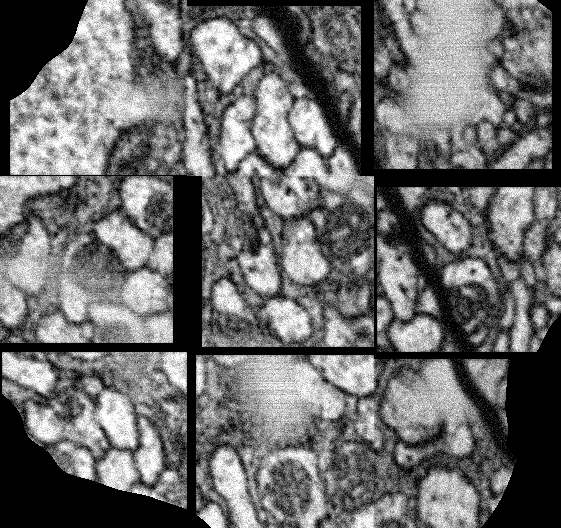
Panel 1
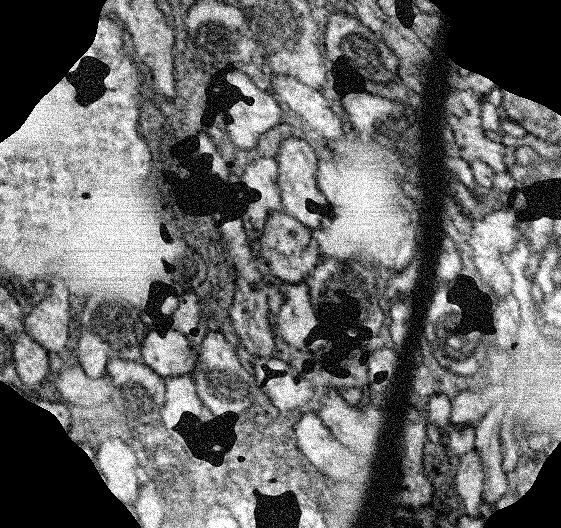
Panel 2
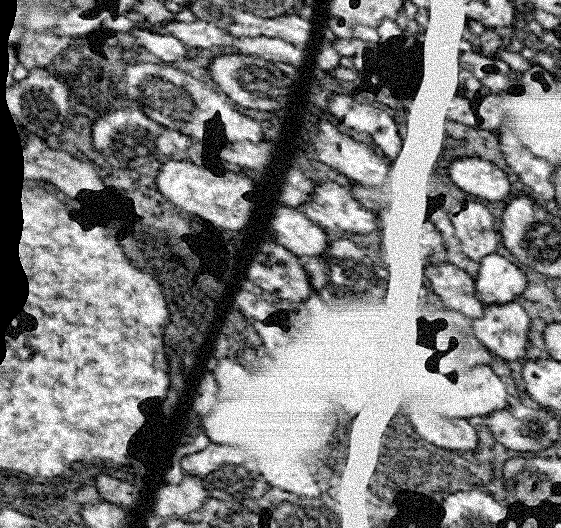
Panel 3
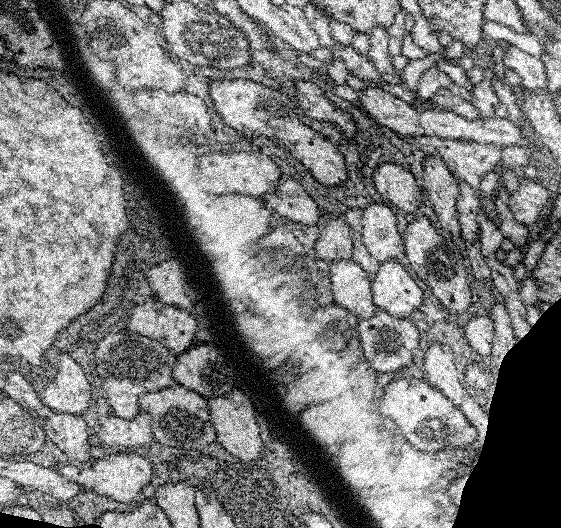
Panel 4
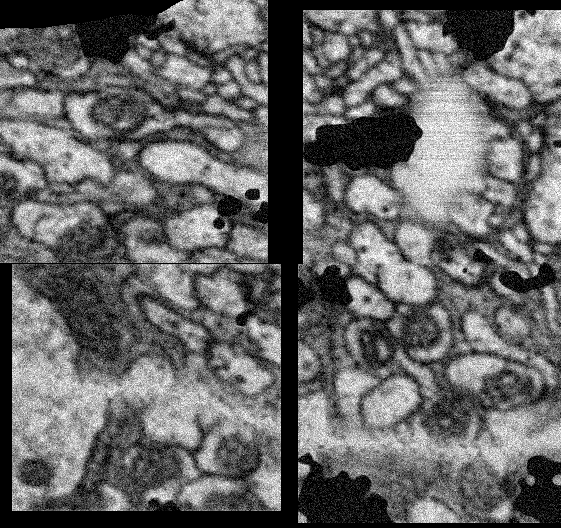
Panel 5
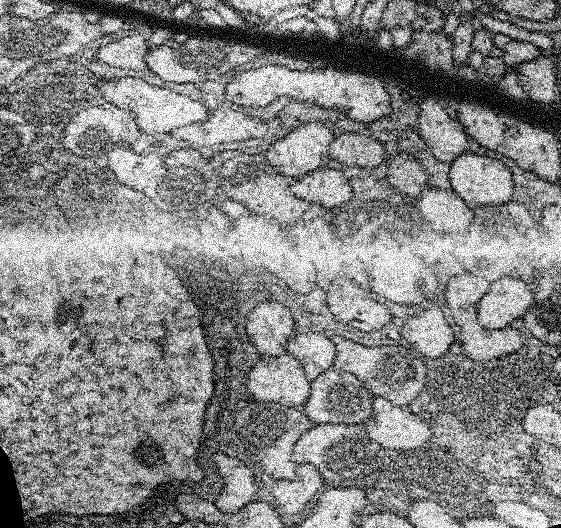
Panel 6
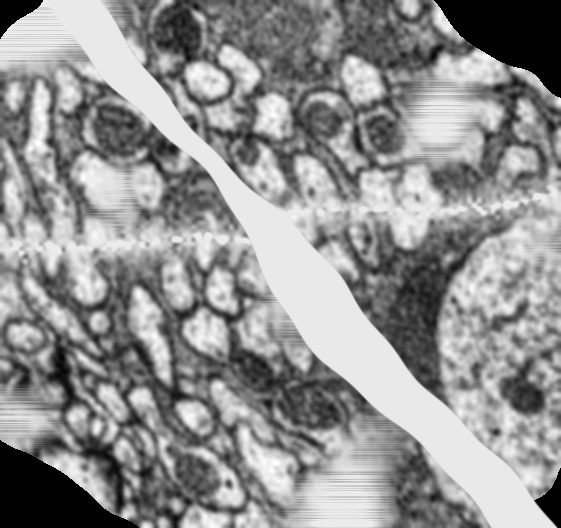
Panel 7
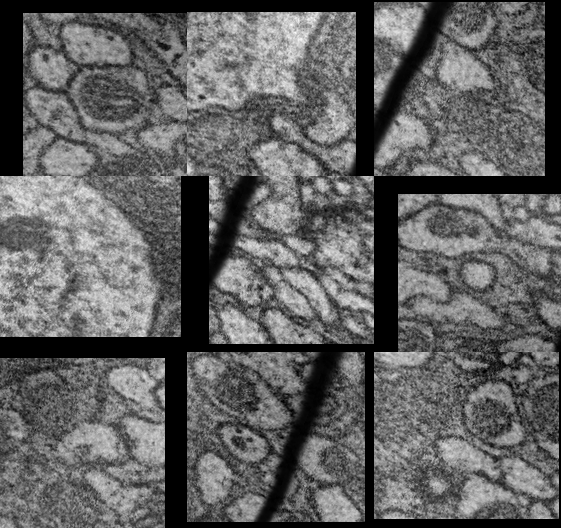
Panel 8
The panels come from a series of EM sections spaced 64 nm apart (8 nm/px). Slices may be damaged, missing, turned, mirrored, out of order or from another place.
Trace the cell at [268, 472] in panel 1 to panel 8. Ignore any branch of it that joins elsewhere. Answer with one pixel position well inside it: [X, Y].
[467, 459]

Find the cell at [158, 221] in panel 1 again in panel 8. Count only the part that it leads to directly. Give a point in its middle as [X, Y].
[213, 476]

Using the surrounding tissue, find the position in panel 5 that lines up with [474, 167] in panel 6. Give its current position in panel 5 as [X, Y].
[404, 270]

